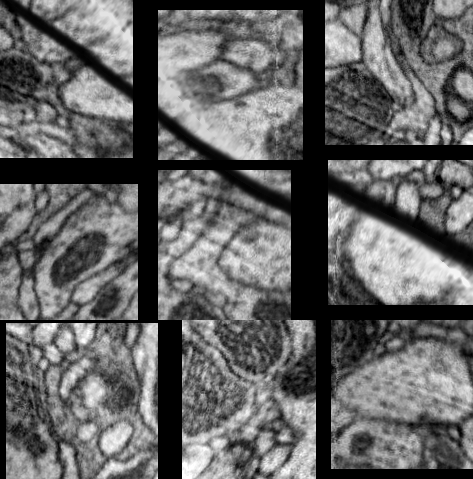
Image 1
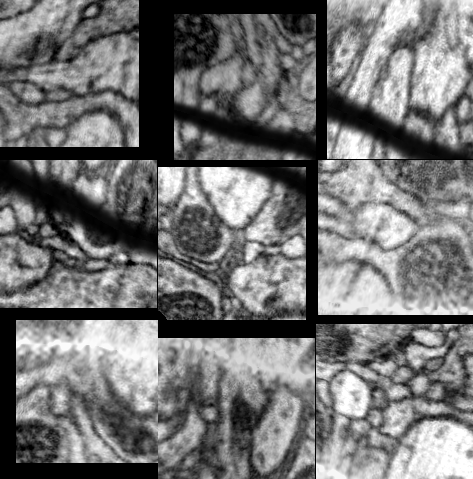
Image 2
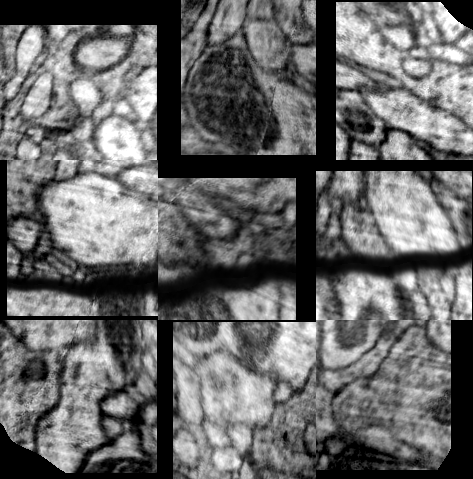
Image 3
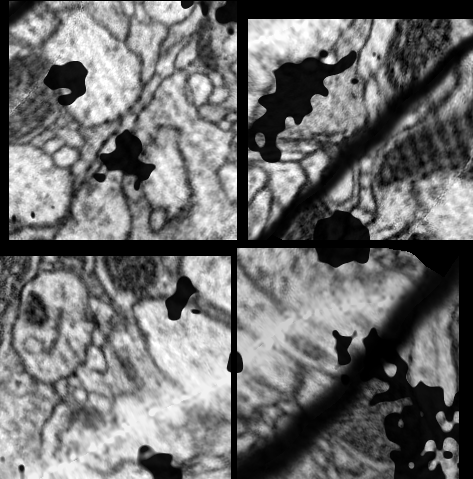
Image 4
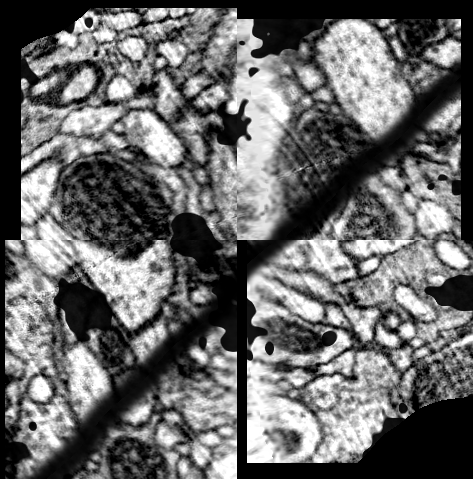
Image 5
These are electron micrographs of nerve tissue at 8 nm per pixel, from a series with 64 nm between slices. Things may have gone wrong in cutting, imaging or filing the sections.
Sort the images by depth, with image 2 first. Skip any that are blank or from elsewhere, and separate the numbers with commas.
2, 4, 3, 5, 1

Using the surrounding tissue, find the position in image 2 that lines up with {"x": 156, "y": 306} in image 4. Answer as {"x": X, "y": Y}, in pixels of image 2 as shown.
{"x": 219, "y": 203}

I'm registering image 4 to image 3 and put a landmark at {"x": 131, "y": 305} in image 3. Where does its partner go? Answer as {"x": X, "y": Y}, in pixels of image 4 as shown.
{"x": 429, "y": 130}

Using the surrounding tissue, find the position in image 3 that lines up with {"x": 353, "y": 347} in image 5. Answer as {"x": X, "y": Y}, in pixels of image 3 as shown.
{"x": 340, "y": 371}

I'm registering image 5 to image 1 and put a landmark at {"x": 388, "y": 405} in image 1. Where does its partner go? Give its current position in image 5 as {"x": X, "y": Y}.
{"x": 389, "y": 96}

